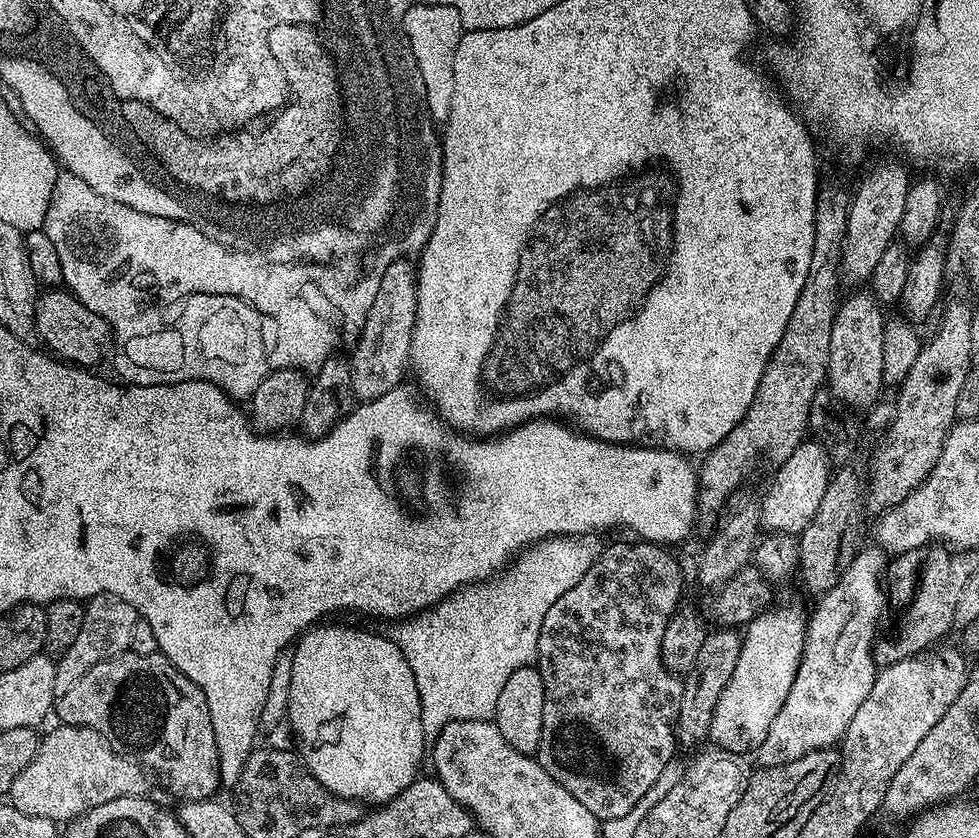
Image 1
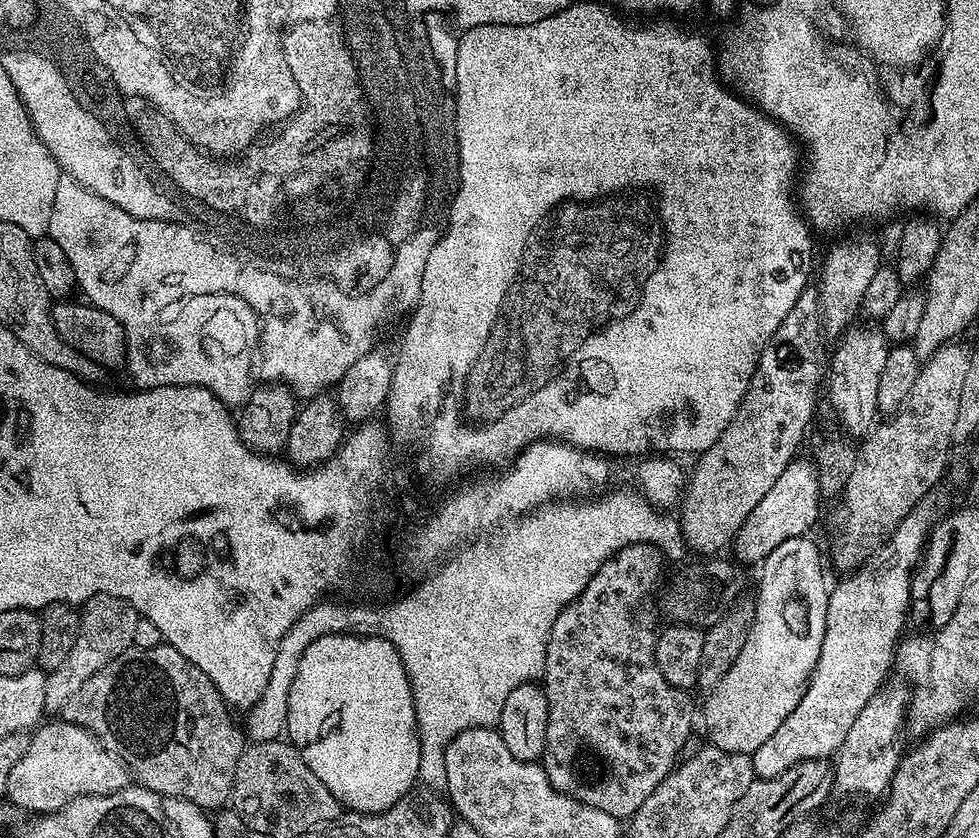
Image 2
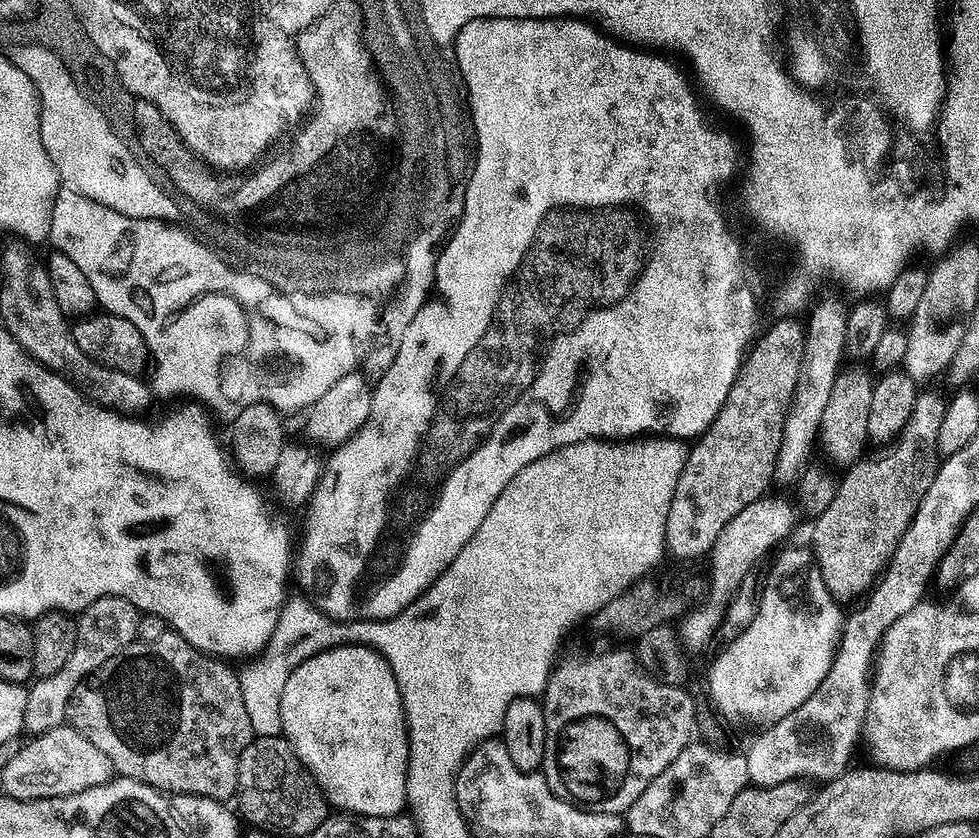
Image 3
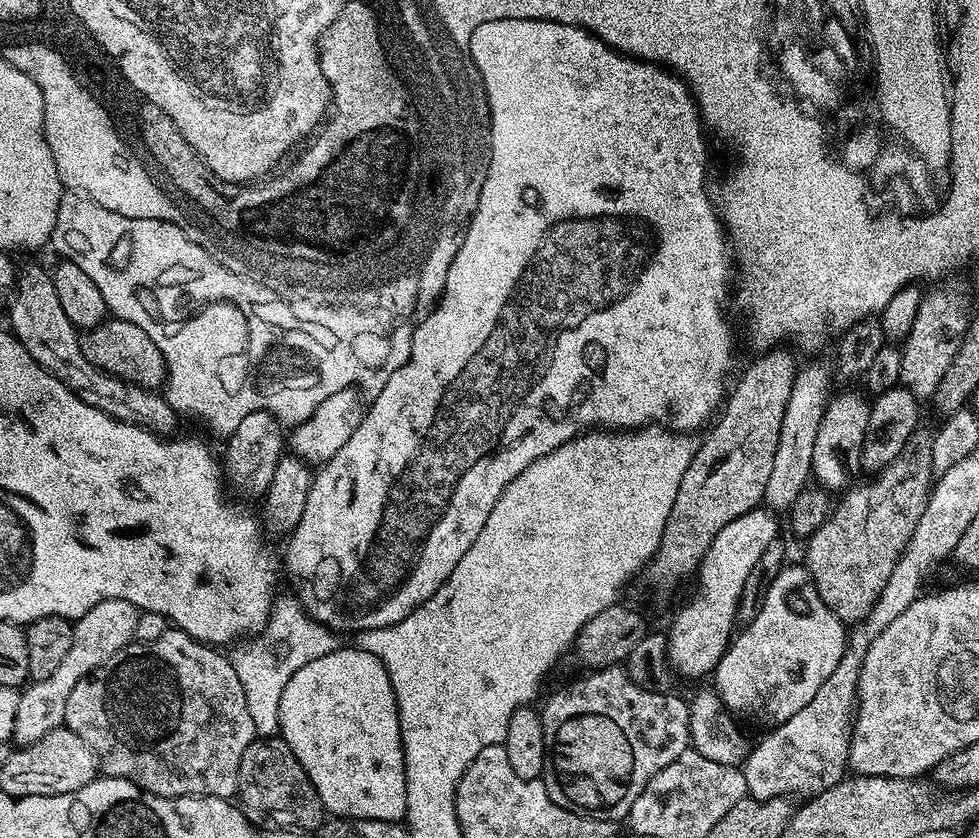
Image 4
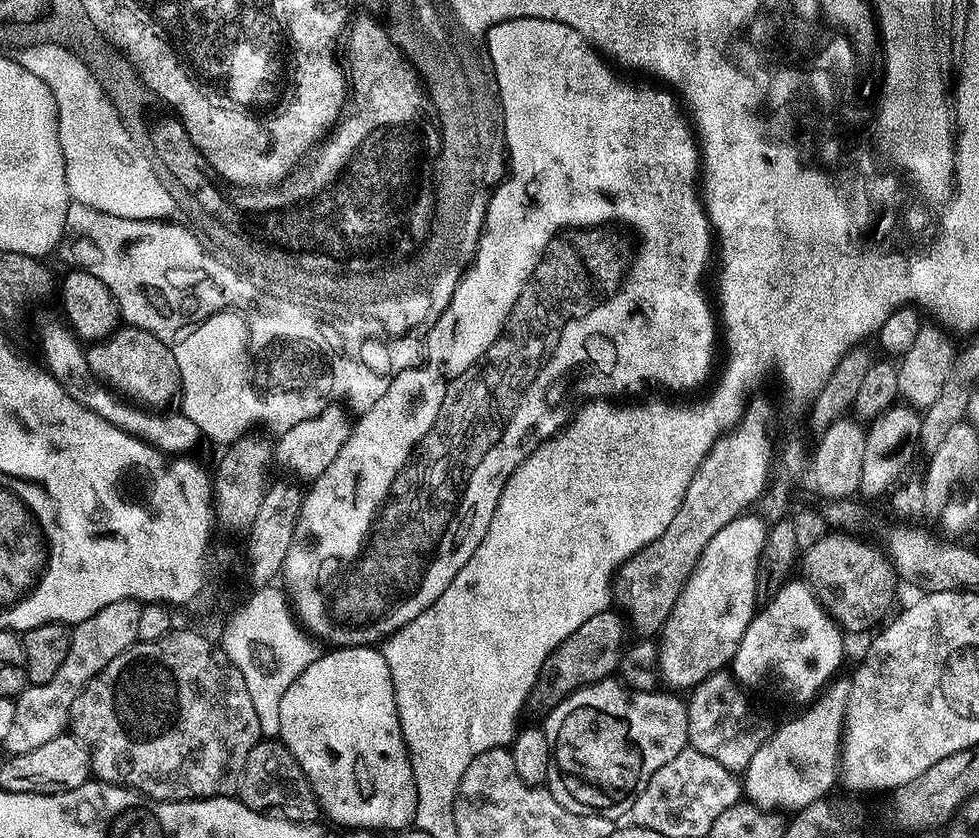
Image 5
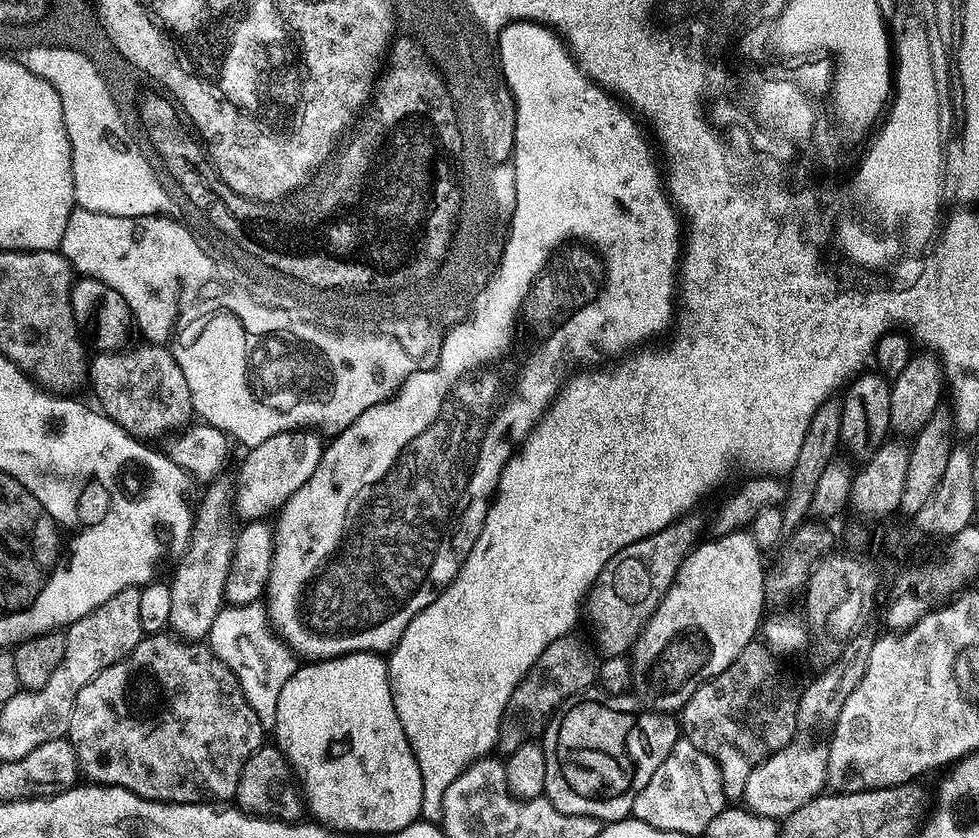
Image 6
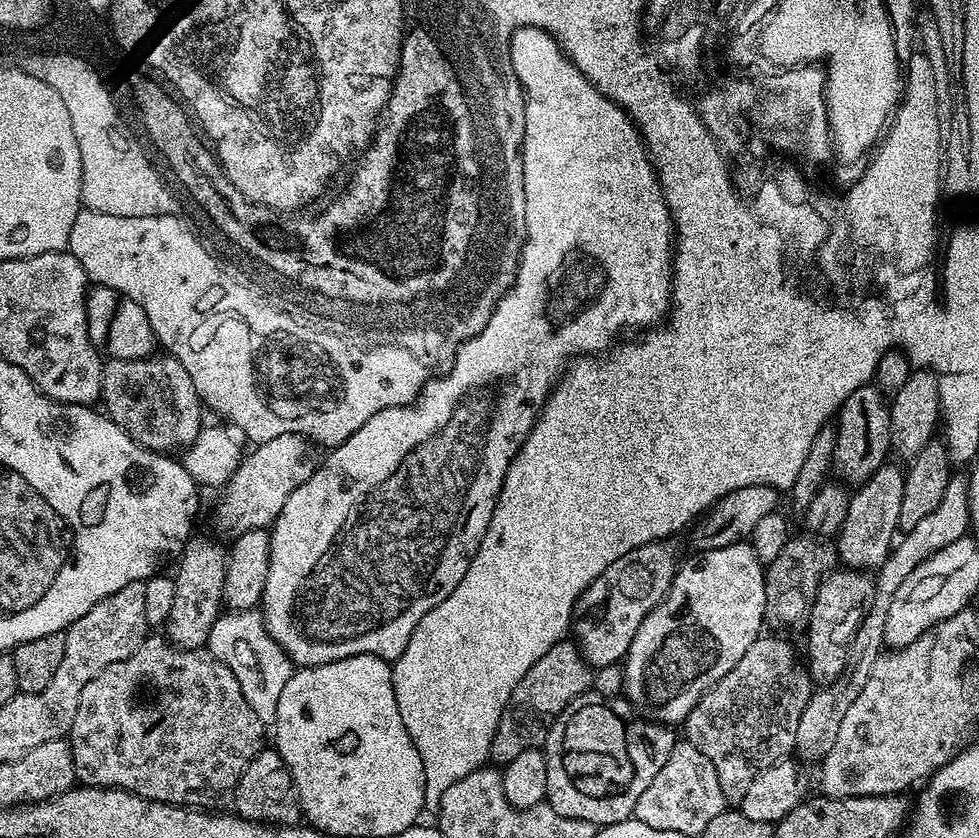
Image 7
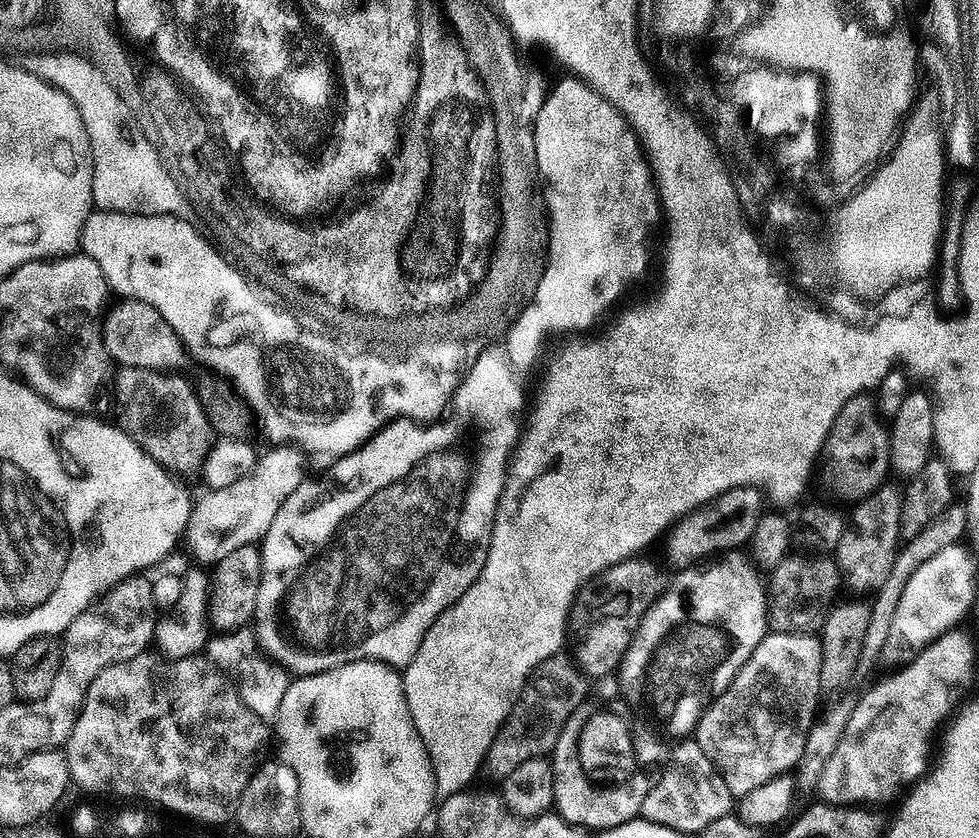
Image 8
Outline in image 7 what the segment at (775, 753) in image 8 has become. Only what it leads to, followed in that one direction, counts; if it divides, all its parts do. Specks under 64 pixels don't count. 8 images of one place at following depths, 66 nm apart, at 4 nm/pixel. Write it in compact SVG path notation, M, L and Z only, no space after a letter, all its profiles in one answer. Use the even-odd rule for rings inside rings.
M761 634L756 637L750 650L746 650L742 658L738 658L738 666L734 666L734 670L721 678L696 703L694 710L690 710L682 731L688 735L685 736L687 743L702 750L702 754L710 758L718 774L718 784L722 786L725 801L740 801L758 773L765 772L781 760L789 759L796 752L796 735L802 710L806 710L813 691L812 673L806 667L805 661L796 657L795 650L776 636Z

